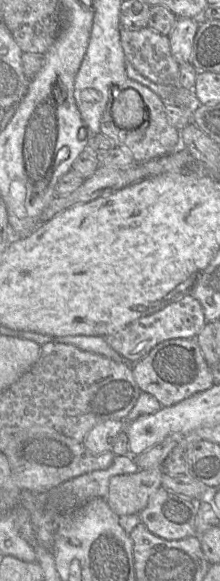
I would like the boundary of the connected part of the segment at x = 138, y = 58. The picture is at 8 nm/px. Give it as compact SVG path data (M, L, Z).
M120 27L125 59L145 78L169 86L179 85L179 64L173 58L169 38L148 27L128 30Z

